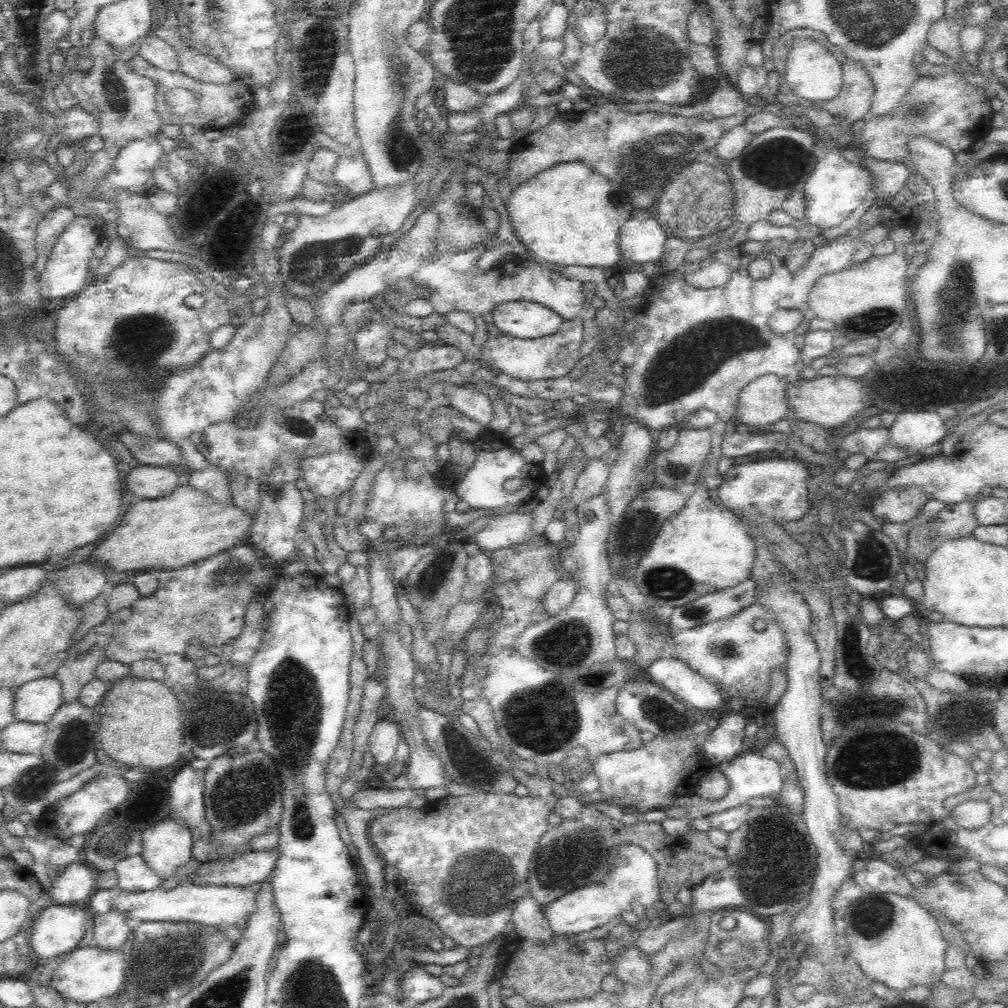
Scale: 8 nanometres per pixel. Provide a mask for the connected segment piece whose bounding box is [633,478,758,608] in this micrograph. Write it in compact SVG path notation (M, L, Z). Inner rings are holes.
M700 478L695 487L696 492L687 498L684 507L665 520L636 568L634 580L650 606L682 607L708 592L717 592L750 579L758 545L748 534L745 524L740 522L739 515L718 501L712 502ZM672 570L682 572L672 576ZM682 574L686 574L686 580L682 580Z

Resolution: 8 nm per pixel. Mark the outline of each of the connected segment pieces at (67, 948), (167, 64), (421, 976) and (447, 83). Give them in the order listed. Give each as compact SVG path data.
M52 904L44 908L30 925L33 932L29 944L36 958L49 962L78 948L85 935L87 911L77 905Z
M148 34L140 40L139 56L156 68L172 71L179 70L179 63L174 48L161 40L156 34Z
M422 966L401 973L401 976L400 994L414 1005L439 998L446 988L439 977L432 976Z
M450 78L441 81L446 90L445 113L467 113L482 106L483 95L478 91Z

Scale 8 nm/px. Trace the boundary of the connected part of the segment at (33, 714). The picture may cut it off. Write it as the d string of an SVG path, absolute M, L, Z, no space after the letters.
M56 677L31 680L14 690L14 720L46 724L63 703Z

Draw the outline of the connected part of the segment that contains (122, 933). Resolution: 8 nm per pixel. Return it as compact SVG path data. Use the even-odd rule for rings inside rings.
M111 910L104 914L92 914L94 924L93 946L106 950L122 950L128 942L133 924L121 912Z

